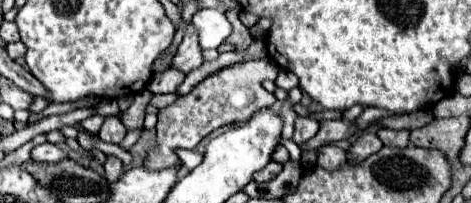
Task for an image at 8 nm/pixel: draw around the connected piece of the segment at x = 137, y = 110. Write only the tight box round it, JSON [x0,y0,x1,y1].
[121,88,153,130]

